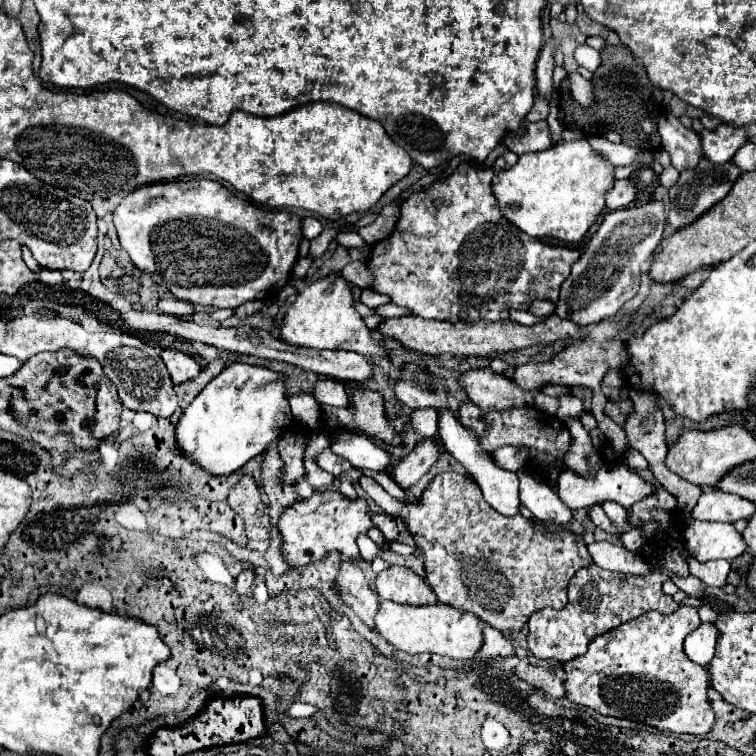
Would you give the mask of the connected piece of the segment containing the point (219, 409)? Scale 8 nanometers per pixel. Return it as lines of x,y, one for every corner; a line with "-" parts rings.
236,361
224,367
224,371
188,405
176,425
176,437
180,449
208,473
230,475
244,467
252,457
264,453
272,441
278,441
280,433
284,433
292,421
288,387
280,373

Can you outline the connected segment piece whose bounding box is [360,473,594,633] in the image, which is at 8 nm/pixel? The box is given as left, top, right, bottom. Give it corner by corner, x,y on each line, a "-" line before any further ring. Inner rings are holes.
458,473
436,475
430,481
428,489
422,491
420,501
416,503
392,497
382,485
378,485
370,477
360,477
360,485
368,493
368,497
376,505
380,505
390,517
398,517
404,521
408,533
416,541
416,547
422,551
426,583
436,593
438,601
458,607
462,611
472,611
484,623
504,633
520,631
528,623
530,615
538,609
544,607
562,609
568,603
566,589
576,571
594,563
582,535
568,529
548,531
546,527
540,527
536,519
526,519
520,513
516,517
500,515
482,499
478,485
466,475

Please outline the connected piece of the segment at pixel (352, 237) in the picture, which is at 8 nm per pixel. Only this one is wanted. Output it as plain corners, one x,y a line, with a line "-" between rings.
355,231
340,233
336,236
336,241
344,247
358,247
358,249
368,249
368,245
362,241
362,237

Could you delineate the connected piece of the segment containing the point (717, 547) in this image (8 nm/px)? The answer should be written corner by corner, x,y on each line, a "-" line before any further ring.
688,521
682,534
688,551
702,563
712,559
736,559
748,547
732,523

